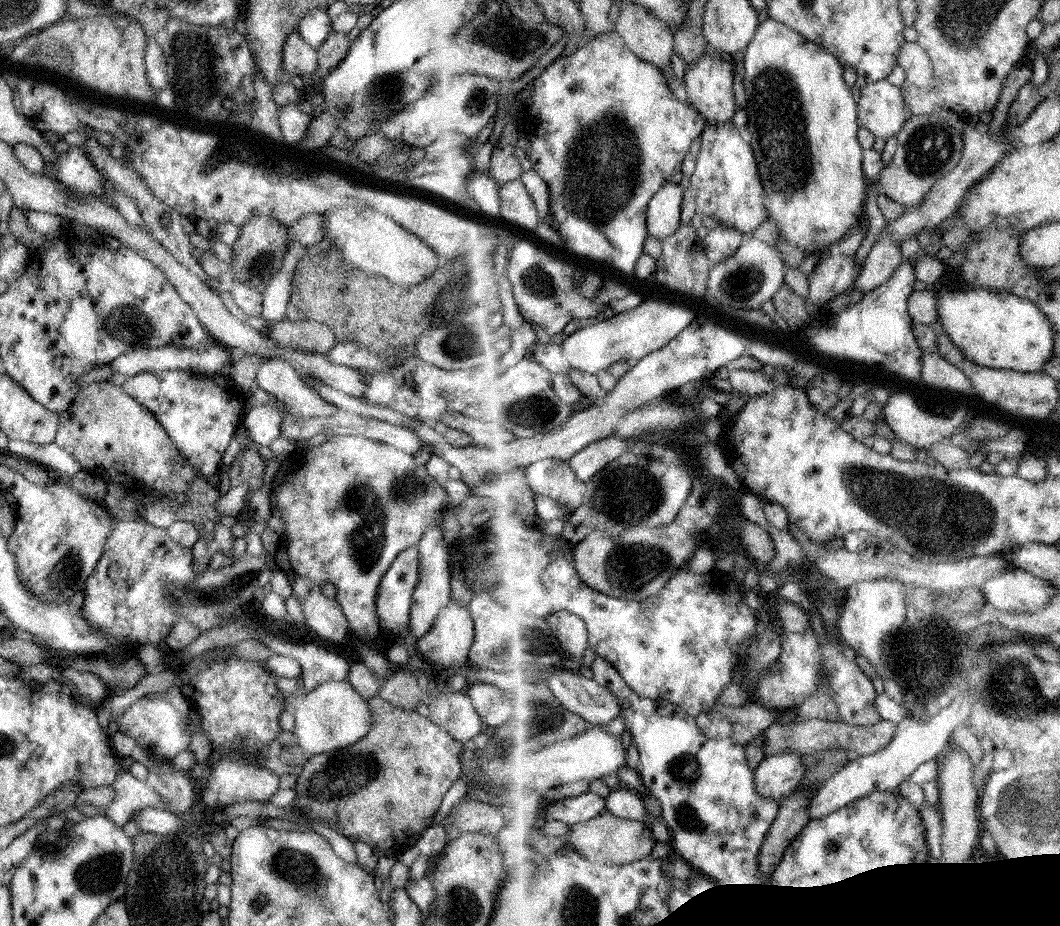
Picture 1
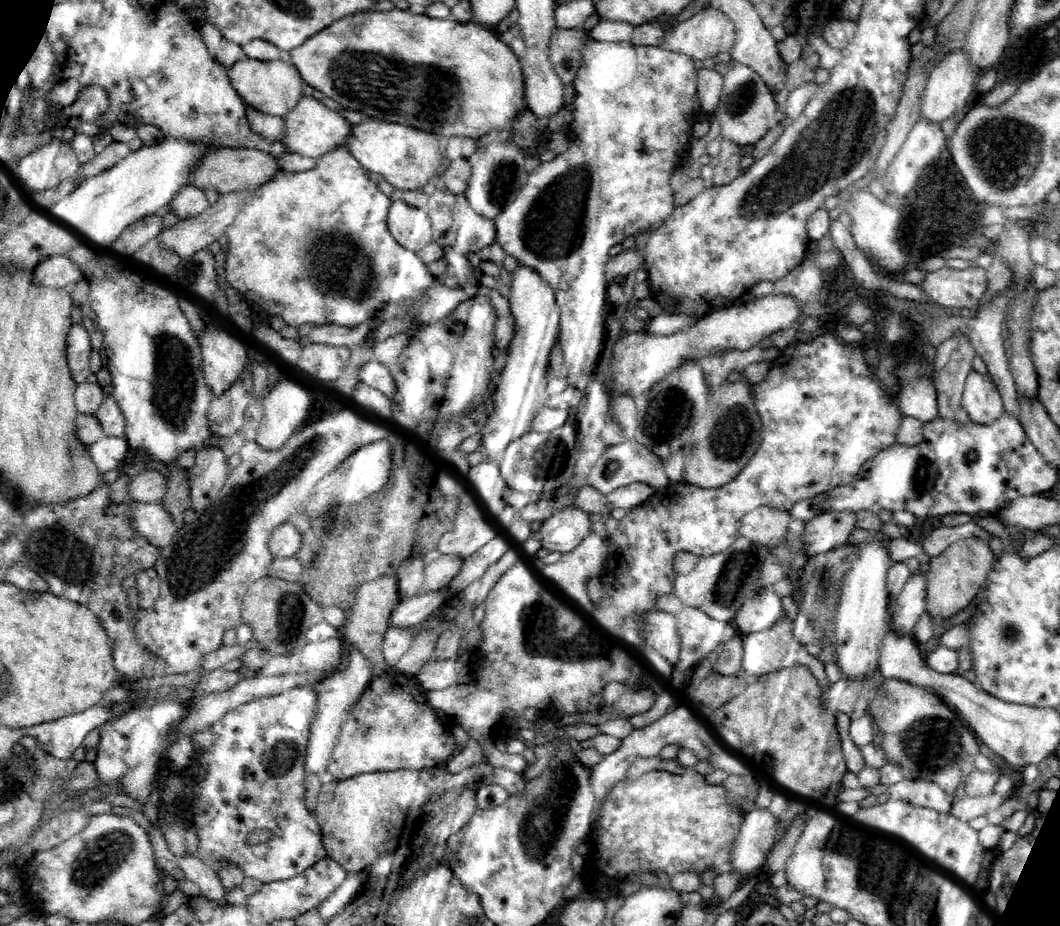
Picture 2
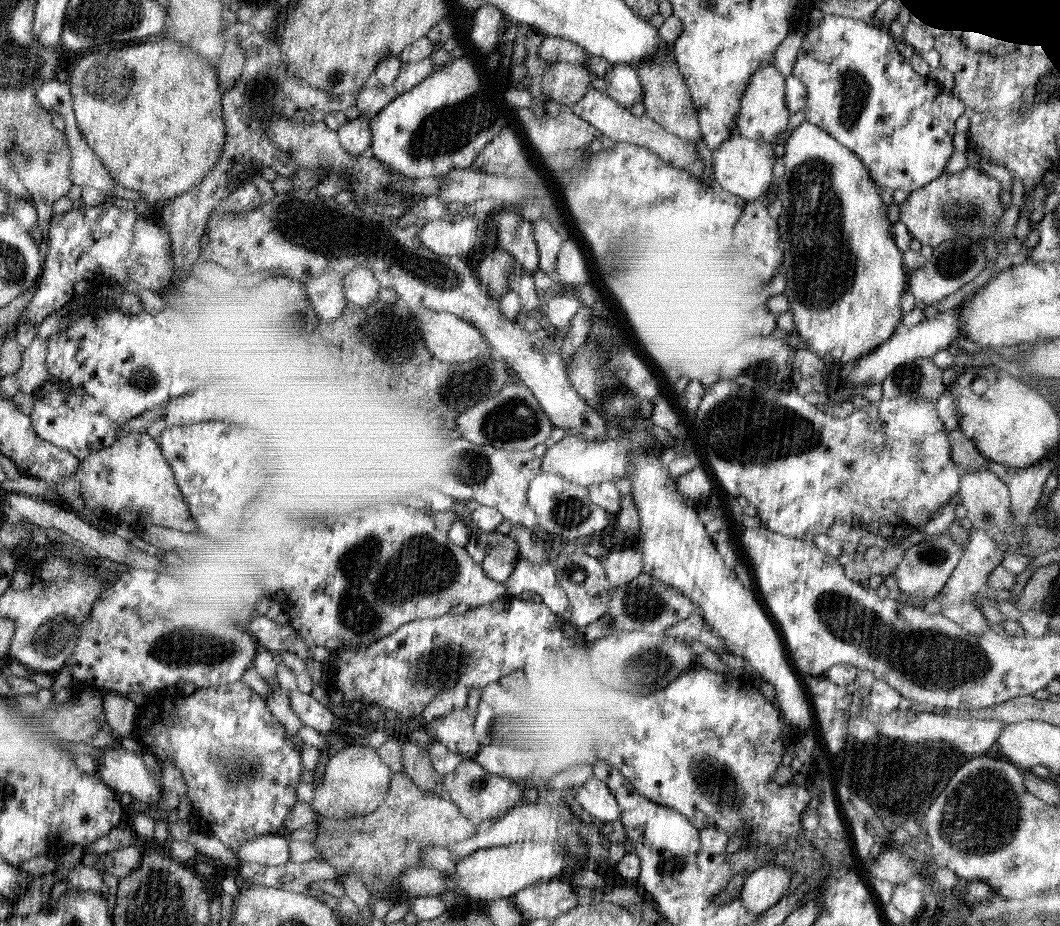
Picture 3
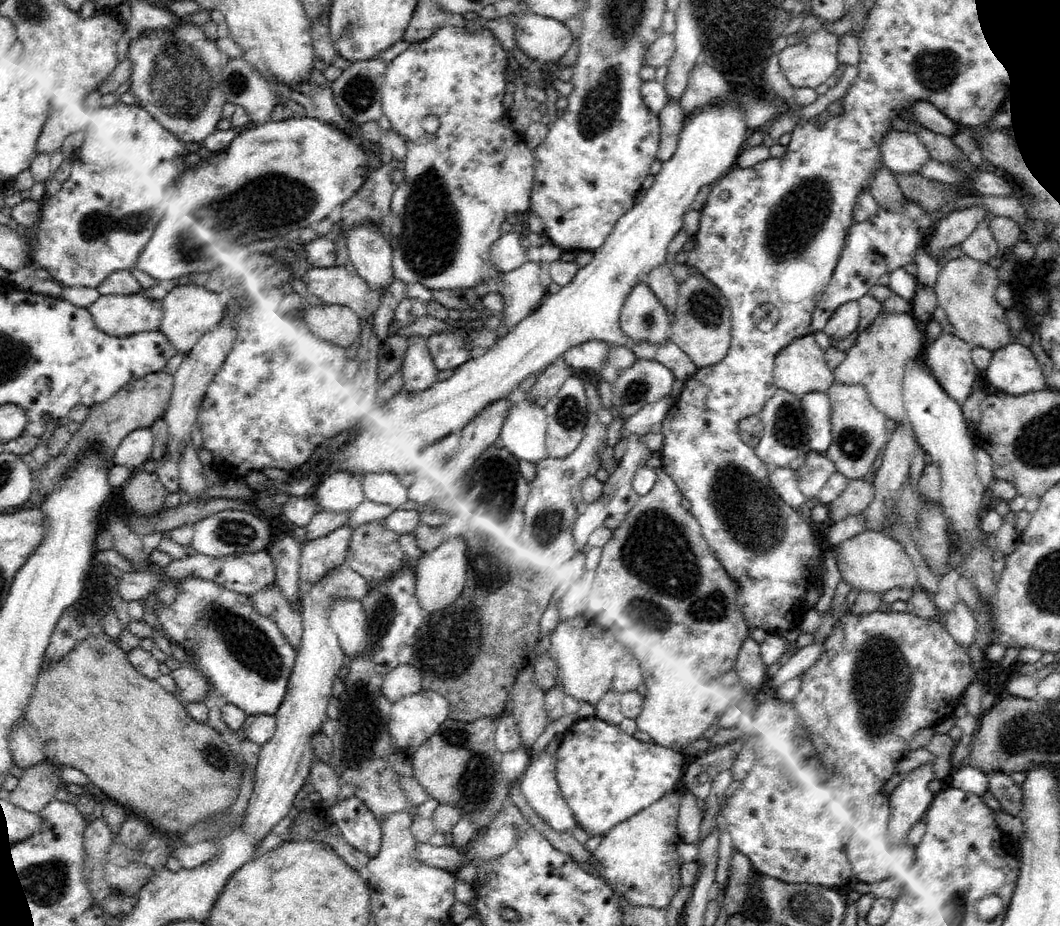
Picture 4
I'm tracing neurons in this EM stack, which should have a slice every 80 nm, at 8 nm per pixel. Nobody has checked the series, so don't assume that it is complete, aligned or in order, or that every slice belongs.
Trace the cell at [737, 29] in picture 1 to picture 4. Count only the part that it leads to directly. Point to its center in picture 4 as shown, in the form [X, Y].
[121, 315]

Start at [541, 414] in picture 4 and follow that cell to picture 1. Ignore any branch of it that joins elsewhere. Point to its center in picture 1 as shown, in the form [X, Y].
[635, 334]

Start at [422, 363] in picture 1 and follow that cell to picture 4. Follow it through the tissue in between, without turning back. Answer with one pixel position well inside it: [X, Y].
[551, 510]

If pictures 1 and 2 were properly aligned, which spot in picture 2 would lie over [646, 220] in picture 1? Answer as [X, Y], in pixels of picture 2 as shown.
[404, 245]

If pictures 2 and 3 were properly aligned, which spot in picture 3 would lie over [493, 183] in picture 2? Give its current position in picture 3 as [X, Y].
[761, 361]

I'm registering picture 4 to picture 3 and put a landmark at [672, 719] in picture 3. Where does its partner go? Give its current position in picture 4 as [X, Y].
[749, 271]

